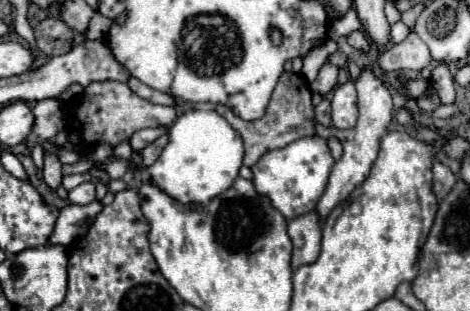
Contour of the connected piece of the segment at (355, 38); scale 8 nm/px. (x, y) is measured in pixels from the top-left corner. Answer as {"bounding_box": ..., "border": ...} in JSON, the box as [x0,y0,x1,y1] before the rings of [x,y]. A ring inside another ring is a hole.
{"bounding_box":[347,31,371,53],"border":[[[361,31],[349,33],[349,35],[347,35],[347,41],[349,41],[349,45],[353,45],[355,49],[359,49],[359,51],[363,51],[363,53],[369,53],[369,49],[371,49],[367,37],[365,37]]]}

